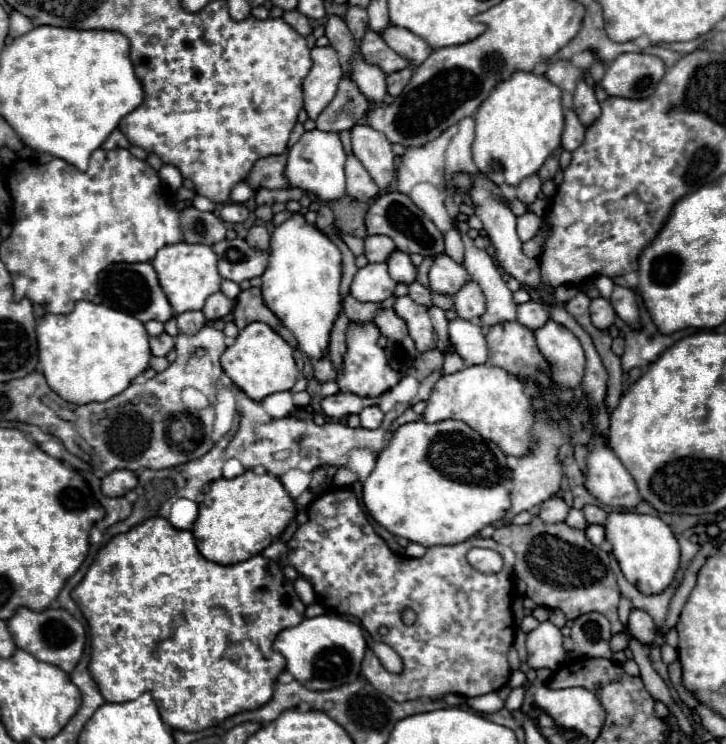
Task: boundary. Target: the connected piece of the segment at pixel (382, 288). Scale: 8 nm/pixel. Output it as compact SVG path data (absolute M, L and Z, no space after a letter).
M368 263L354 275L350 295L358 301L382 303L384 299L394 295L394 287L396 281L390 279L386 263Z

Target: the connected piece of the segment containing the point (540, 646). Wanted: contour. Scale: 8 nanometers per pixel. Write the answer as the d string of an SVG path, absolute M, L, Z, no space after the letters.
M550 621L540 623L534 631L526 637L526 651L528 651L528 665L532 669L548 667L556 671L564 663L564 649L562 649L562 633Z

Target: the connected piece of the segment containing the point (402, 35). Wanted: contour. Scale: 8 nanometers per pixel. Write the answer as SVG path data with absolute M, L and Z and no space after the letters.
M388 25L380 33L380 37L388 43L388 47L392 47L394 51L400 51L400 55L408 55L408 59L412 59L414 65L420 65L430 55L428 43L424 43L420 37L412 35L408 29Z

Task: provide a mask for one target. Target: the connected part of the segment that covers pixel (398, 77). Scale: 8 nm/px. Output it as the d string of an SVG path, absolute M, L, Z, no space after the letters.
M402 69L402 71L396 71L396 73L390 73L388 75L388 93L392 97L396 97L408 83L408 79L412 77L412 69Z

